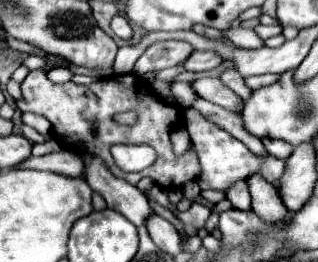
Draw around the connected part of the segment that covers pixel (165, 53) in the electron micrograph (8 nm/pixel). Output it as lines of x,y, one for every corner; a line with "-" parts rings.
182,40
156,42
136,60
134,72
138,76
142,76
146,72
158,72
158,70
170,68
170,66
182,64
192,54
192,50
194,48
188,42
182,42

